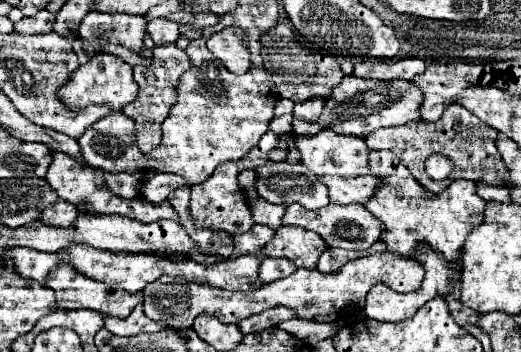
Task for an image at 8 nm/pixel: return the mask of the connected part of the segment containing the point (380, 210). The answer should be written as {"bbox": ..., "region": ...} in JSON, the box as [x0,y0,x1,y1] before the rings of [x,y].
{"bbox":[366,150,486,260],"region":[[[372,150],[370,168],[372,168],[372,174],[382,178],[382,186],[378,194],[366,204],[366,208],[380,222],[384,222],[386,230],[382,234],[382,240],[386,242],[388,250],[410,258],[416,248],[416,242],[424,242],[434,250],[442,252],[448,260],[456,260],[460,256],[466,236],[484,218],[486,200],[482,200],[476,194],[476,184],[472,180],[454,180],[444,192],[436,194],[436,198],[434,194],[430,198],[426,188],[412,178],[408,168],[390,150],[384,150],[384,152]]]}

